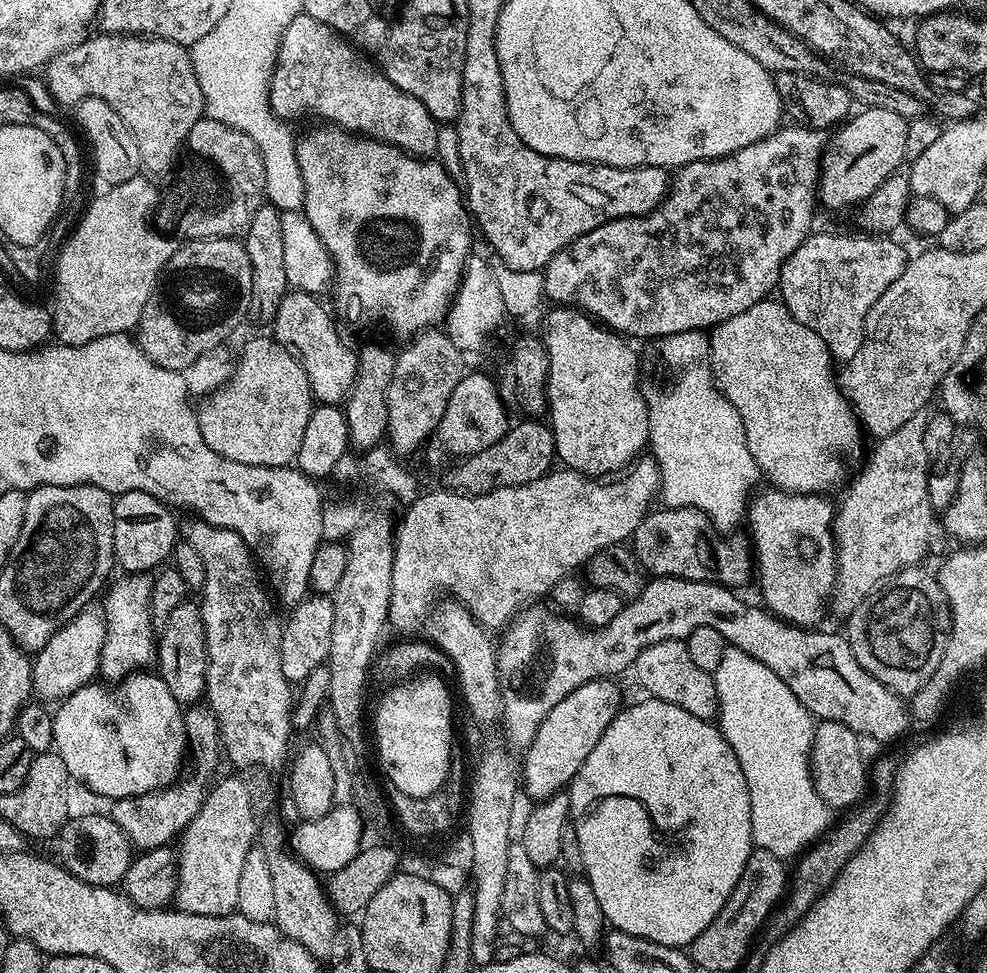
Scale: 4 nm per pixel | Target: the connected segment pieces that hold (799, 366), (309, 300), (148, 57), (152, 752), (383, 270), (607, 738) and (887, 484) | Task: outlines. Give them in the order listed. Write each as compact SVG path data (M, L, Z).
M765 298L711 329L706 360L716 389L742 418L746 446L750 446L757 469L768 475L767 483L781 492L831 493L831 488L844 476L840 459L859 446L862 429L852 405L840 391L834 368L832 372L834 361L826 342L810 326L802 326L802 322L794 319L779 299Z
M292 290L285 294L270 321L271 335L277 344L295 356L302 370L306 370L313 397L320 404L339 405L347 397L356 377L357 353L351 352L344 345L344 340L332 321L333 313L328 313L316 300L319 299L311 292Z
M115 34L89 35L78 46L58 54L46 65L48 88L60 104L75 106L86 98L102 98L114 106L118 118L136 139L140 163L149 173L164 172L175 165L185 147L190 129L205 115L202 86L194 75L191 51L185 45L169 40L145 38L140 34L117 36Z
M141 670L109 686L104 682L89 682L74 694L59 701L54 722L54 751L66 762L66 770L73 781L81 780L92 792L108 796L109 801L127 796L141 796L167 788L181 775L180 763L186 760L188 735L184 732L182 706L170 694L166 682L159 674Z
M316 126L303 137L296 141L296 157L298 158L298 170L302 170L302 182L304 183L304 217L314 226L318 238L326 246L326 250L332 259L334 269L334 283L330 289L330 297L336 303L335 311L345 316L348 320L385 320L400 336L415 337L417 334L432 330L445 319L448 314L450 298L457 291L461 276L464 274L465 264L470 257L468 247L472 244L471 232L474 232L470 223L470 213L466 207L465 197L459 183L452 181L452 176L437 161L432 158L409 156L407 152L401 152L392 144L383 144L380 140L371 140L368 136L361 136L355 132L348 132L344 128L335 126Z
M643 698L637 704L621 707L620 712L606 726L602 738L598 738L598 746L586 754L586 762L574 774L566 791L570 802L570 821L577 831L579 849L584 863L583 875L594 886L594 894L602 905L605 921L615 931L634 934L650 942L662 946L683 949L691 946L694 938L718 918L718 910L726 906L726 898L738 886L738 878L742 878L742 870L746 870L746 862L753 850L752 823L750 822L750 790L746 790L746 774L742 774L742 766L719 727L712 720L694 718L690 710L682 710L682 706L674 706L665 700Z
M921 414L910 418L910 422L905 422L903 426L898 426L898 430L894 430L894 434L879 437L875 441L876 449L872 452L872 457L868 460L868 465L861 470L856 476L856 481L848 488L848 493L844 496L844 501L838 504L834 512L834 535L836 538L836 554L838 557L838 579L835 589L830 597L831 611L836 611L841 618L847 618L856 611L867 596L876 591L881 584L890 576L896 575L904 568L910 568L921 563L920 559L928 552L928 539L932 536L932 515L934 509L930 502L930 494L928 493L928 455L926 454L926 446L924 445L924 435L926 434L926 426L928 425L928 416Z

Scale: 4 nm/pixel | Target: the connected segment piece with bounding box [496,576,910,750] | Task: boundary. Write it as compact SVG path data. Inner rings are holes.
M658 576L649 579L640 595L629 599L621 607L614 622L591 630L559 611L556 613L543 608L543 603L540 602L521 608L511 624L503 629L501 636L504 637L500 644L498 640L496 648L496 671L500 675L500 707L505 738L510 743L517 744L517 749L527 748L534 738L536 727L543 722L546 714L550 714L550 710L554 710L554 706L558 706L558 702L562 702L562 698L566 698L566 694L591 680L619 677L619 672L624 672L627 668L629 671L635 665L638 654L642 654L646 646L654 646L654 642L667 640L687 641L688 636L698 630L698 626L710 626L718 630L731 647L742 650L750 658L758 658L762 666L770 666L770 670L774 670L774 674L778 674L778 678L782 678L782 682L786 682L786 686L794 690L794 698L798 698L798 702L802 702L802 706L806 706L806 710L817 721L840 722L861 737L873 736L876 740L896 740L907 730L910 712L905 701L886 686L882 686L878 678L862 670L858 658L854 658L854 650L848 645L847 635L816 632L820 630L790 624L779 616L773 616L763 607L755 608L736 596L739 595L733 589L711 579L683 580L677 576Z

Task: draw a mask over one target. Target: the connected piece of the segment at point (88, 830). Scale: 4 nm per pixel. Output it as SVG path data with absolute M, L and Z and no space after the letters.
M104 814L104 816L73 815L60 829L59 840L59 863L74 878L78 878L90 886L110 888L119 885L124 879L126 870L130 870L134 859L131 842L118 826L118 822L114 822L111 815L108 814Z

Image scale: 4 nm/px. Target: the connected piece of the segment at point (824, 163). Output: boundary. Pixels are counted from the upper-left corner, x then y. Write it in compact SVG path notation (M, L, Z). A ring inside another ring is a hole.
M864 108L861 113L861 116L853 115L843 121L838 130L831 133L820 157L818 200L832 212L855 209L863 204L886 178L897 175L899 164L905 163L908 121L896 112L881 108Z

